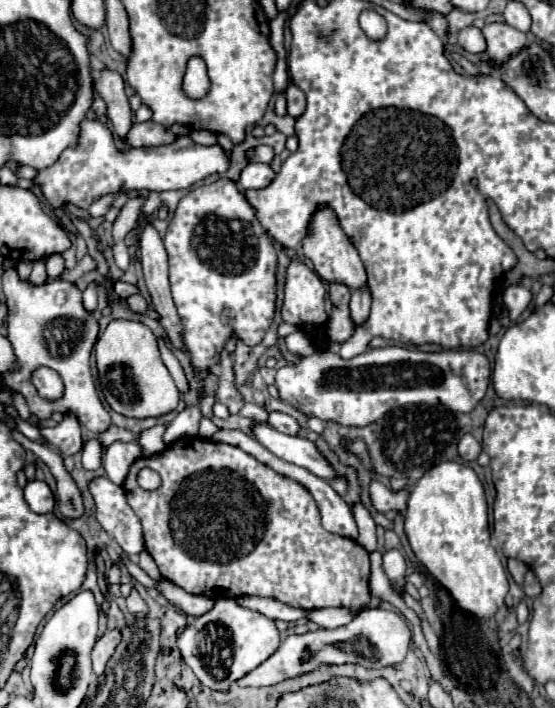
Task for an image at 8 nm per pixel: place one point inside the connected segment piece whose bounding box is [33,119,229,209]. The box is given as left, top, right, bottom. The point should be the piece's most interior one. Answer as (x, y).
(94, 167)

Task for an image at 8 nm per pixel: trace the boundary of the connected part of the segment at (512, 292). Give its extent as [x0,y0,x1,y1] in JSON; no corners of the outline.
[503,285,531,321]

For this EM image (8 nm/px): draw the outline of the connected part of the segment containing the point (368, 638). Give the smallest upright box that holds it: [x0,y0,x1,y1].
[237,609,411,687]

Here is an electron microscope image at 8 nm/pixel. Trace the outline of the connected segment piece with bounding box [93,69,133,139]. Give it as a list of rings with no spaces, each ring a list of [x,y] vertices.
[[[101,69],[93,79],[93,89],[107,103],[107,117],[111,119],[119,137],[123,139],[125,131],[129,131],[133,123],[133,111],[125,95],[123,77],[117,71]]]

